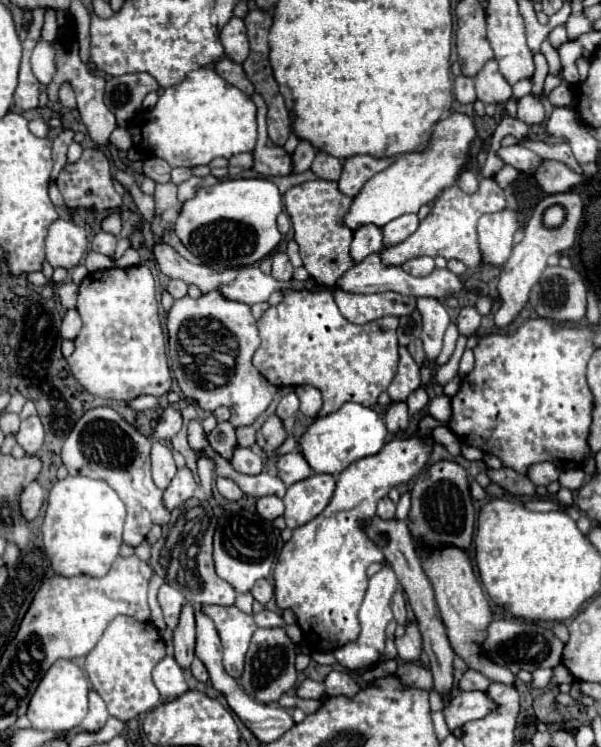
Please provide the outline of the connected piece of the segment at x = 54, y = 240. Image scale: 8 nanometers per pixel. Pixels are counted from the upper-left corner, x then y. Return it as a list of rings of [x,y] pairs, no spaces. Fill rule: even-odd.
[[[56,219],[46,237],[46,261],[52,267],[72,269],[80,263],[86,247],[88,237],[80,225],[72,223],[70,219]]]

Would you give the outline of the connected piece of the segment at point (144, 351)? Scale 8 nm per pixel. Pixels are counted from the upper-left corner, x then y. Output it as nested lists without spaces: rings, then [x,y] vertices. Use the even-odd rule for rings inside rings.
[[[134,265],[134,267],[112,267],[106,271],[92,273],[80,283],[78,303],[76,309],[82,317],[82,331],[74,339],[74,353],[70,355],[70,371],[72,375],[96,397],[114,399],[114,401],[128,401],[140,395],[154,395],[162,397],[170,391],[172,375],[166,361],[166,343],[158,315],[158,301],[156,301],[156,283],[148,267]]]

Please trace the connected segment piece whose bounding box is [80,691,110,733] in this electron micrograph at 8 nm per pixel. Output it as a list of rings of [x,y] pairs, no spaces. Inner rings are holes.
[[[90,691],[90,711],[86,715],[86,719],[82,721],[82,729],[84,731],[100,731],[108,719],[108,711],[106,711],[106,705],[102,701],[102,697],[96,693],[96,691]]]

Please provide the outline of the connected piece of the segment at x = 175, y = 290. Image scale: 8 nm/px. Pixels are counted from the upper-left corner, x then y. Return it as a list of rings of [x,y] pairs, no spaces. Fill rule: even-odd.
[[[170,279],[170,283],[168,283],[168,291],[170,291],[170,295],[172,295],[174,299],[180,299],[180,297],[186,295],[188,287],[186,287],[186,283],[180,281],[180,279]]]

